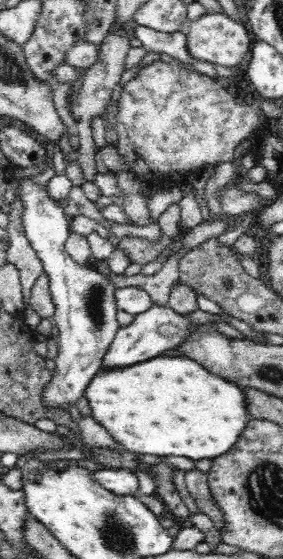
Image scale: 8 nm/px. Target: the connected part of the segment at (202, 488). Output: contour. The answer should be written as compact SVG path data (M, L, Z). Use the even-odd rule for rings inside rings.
M197 469L185 471L186 487L194 499L197 509L203 514L207 514L211 518L212 523L218 530L225 527L222 520L222 511L220 507L214 503L208 486L208 474Z

